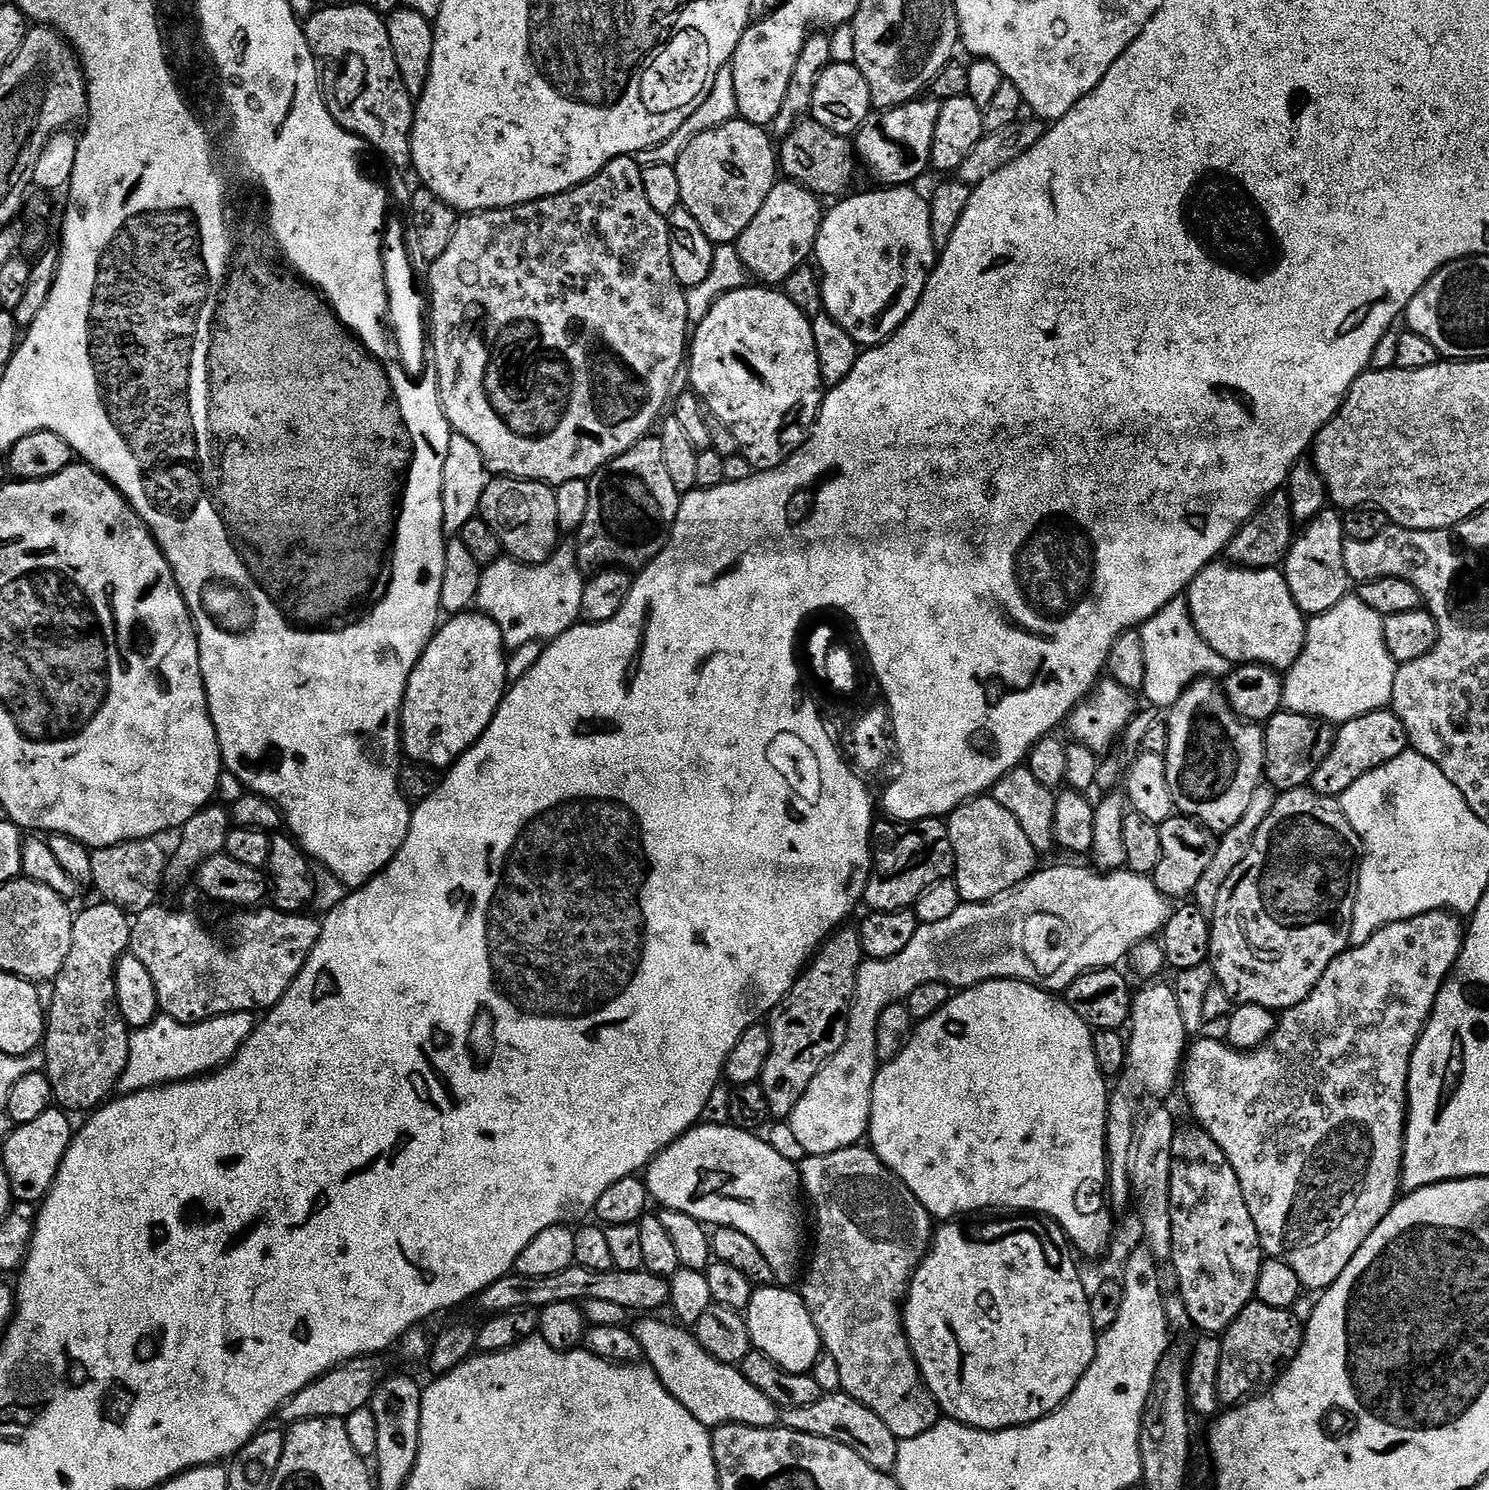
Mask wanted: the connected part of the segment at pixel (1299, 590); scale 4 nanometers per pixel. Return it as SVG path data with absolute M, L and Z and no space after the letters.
M1325 507L1323 512L1295 533L1292 548L1284 559L1282 571L1290 586L1290 594L1300 611L1309 617L1338 606L1342 598L1349 595L1350 581L1344 557L1344 517L1335 507Z

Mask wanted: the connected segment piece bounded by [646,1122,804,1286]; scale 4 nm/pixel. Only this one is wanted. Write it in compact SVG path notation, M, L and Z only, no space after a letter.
M701 1122L658 1153L646 1169L648 1195L655 1203L657 1200L661 1204L661 1209L690 1214L690 1218L698 1218L705 1226L742 1230L742 1234L746 1234L746 1238L750 1238L750 1242L762 1250L762 1258L770 1262L770 1270L774 1270L776 1280L781 1285L791 1285L796 1271L797 1276L801 1271L800 1243L804 1240L804 1220L800 1217L802 1181L799 1167L782 1158L782 1154L778 1154L778 1150L774 1150L763 1135L733 1128L728 1122L723 1123Z

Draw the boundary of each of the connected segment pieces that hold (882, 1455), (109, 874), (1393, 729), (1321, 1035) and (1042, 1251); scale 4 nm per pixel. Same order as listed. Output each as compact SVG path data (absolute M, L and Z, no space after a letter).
M843 1390L827 1393L810 1406L783 1409L779 1413L779 1423L795 1432L814 1434L814 1438L830 1438L830 1442L842 1442L842 1446L850 1446L858 1458L870 1462L874 1470L889 1474L896 1471L900 1441L894 1434L890 1434L886 1422L882 1422L874 1410L862 1406L862 1402L850 1398Z
M159 839L131 840L114 846L98 848L92 852L90 870L91 887L101 892L103 903L113 904L129 914L139 914L153 907L160 896L160 887L165 887L169 853L164 852Z
M1379 708L1376 712L1367 712L1358 718L1346 721L1335 729L1336 741L1328 753L1319 757L1317 766L1312 772L1310 787L1313 792L1323 796L1339 798L1343 792L1350 790L1362 774L1398 758L1409 751L1406 726L1402 726L1402 718L1388 708Z
M1447 910L1418 914L1414 918L1406 918L1402 922L1394 922L1374 934L1370 942L1357 948L1349 947L1337 960L1332 960L1322 974L1318 986L1302 1003L1293 1008L1281 1011L1276 1029L1264 1043L1256 1048L1241 1050L1231 1044L1220 1041L1197 1039L1189 1043L1182 1061L1182 1088L1188 1099L1188 1108L1197 1125L1203 1128L1214 1142L1226 1154L1230 1166L1234 1166L1234 1174L1238 1174L1238 1182L1242 1186L1242 1198L1246 1198L1246 1206L1250 1209L1250 1218L1254 1218L1254 1226L1258 1230L1260 1245L1271 1259L1286 1262L1294 1274L1298 1274L1301 1289L1312 1294L1319 1294L1338 1282L1338 1274L1350 1266L1350 1258L1358 1254L1362 1242L1374 1234L1374 1226L1386 1218L1386 1214L1396 1204L1401 1195L1400 1167L1404 1157L1404 1126L1408 1122L1408 1071L1410 1058L1416 1049L1422 1030L1428 1025L1434 1002L1438 998L1440 988L1460 953L1462 943L1462 924L1457 917Z
M985 1210L969 1215L966 1222L944 1222L935 1229L932 1247L916 1268L912 1281L908 1283L908 1295L904 1297L902 1311L904 1332L908 1335L910 1350L930 1394L934 1394L941 1413L947 1419L954 1420L957 1424L965 1424L967 1428L981 1428L983 1432L1021 1428L1024 1424L1033 1424L1035 1420L1041 1420L1043 1416L1051 1414L1062 1402L1066 1402L1074 1386L1082 1382L1082 1374L1086 1374L1086 1370L1090 1370L1090 1362L1094 1362L1098 1333L1090 1318L1090 1292L1087 1287L1084 1289L1084 1284L1080 1281L1075 1258L1077 1259L1070 1247L1070 1241L1059 1224L1034 1212Z

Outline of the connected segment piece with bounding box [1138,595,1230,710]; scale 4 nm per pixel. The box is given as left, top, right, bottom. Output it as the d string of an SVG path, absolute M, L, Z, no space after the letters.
M1183 595L1166 602L1166 606L1162 606L1162 610L1141 624L1138 630L1142 634L1142 650L1146 653L1146 682L1142 696L1153 704L1149 704L1153 709L1170 710L1194 681L1208 677L1223 678L1230 671L1228 660L1208 645L1202 634L1198 634Z

